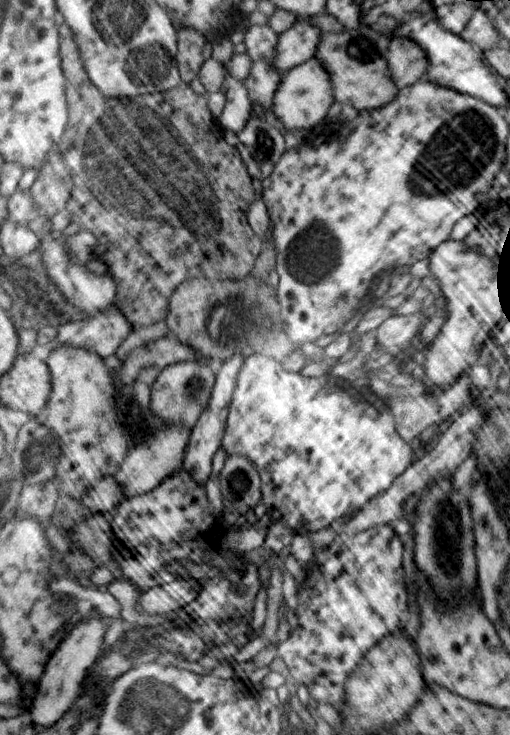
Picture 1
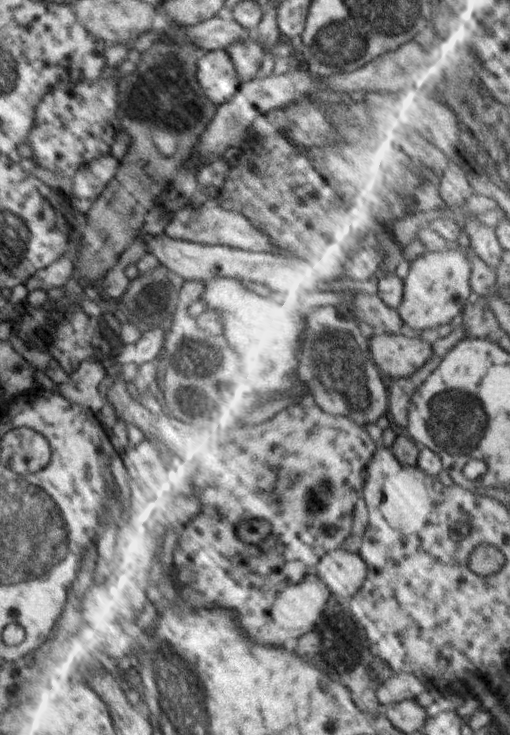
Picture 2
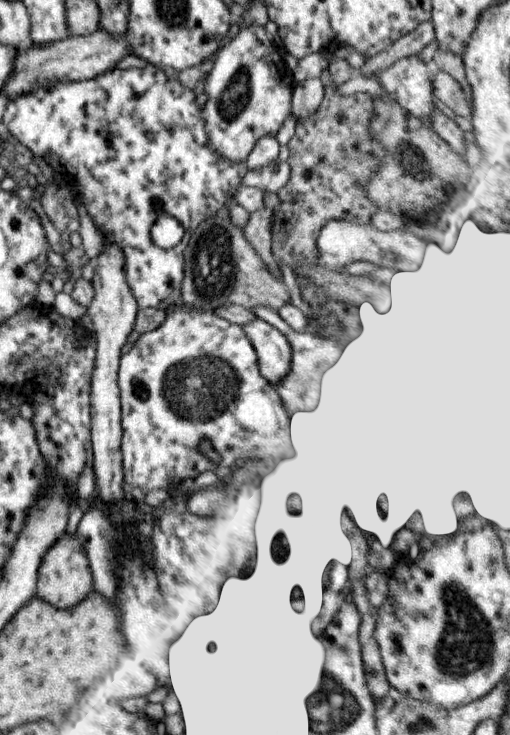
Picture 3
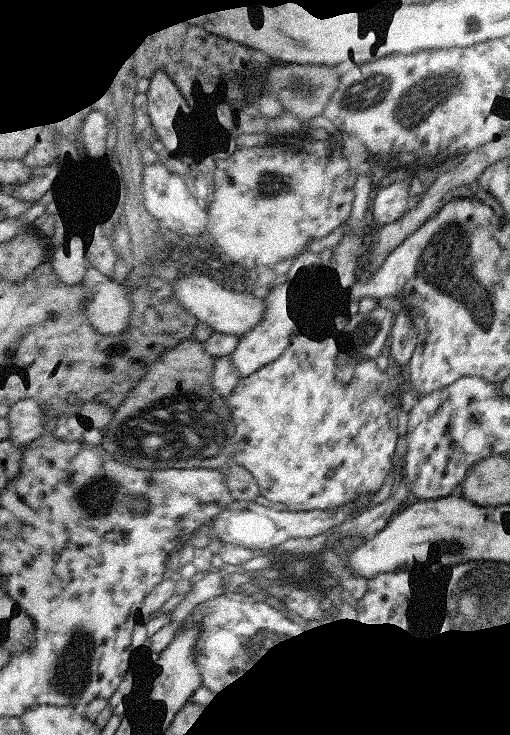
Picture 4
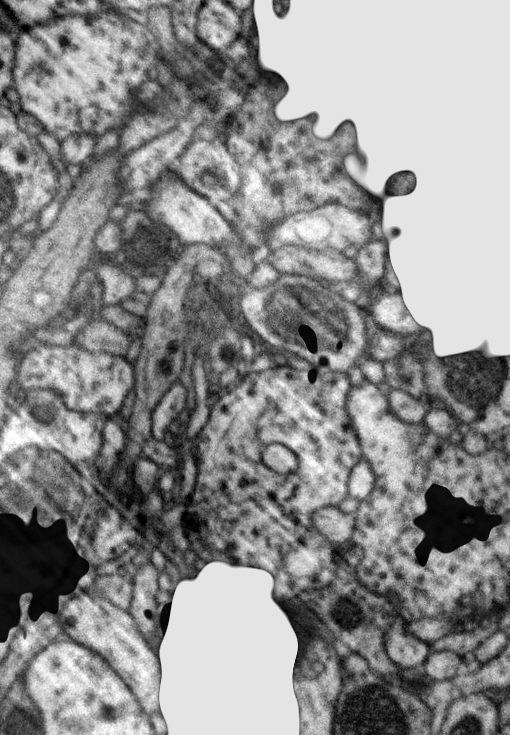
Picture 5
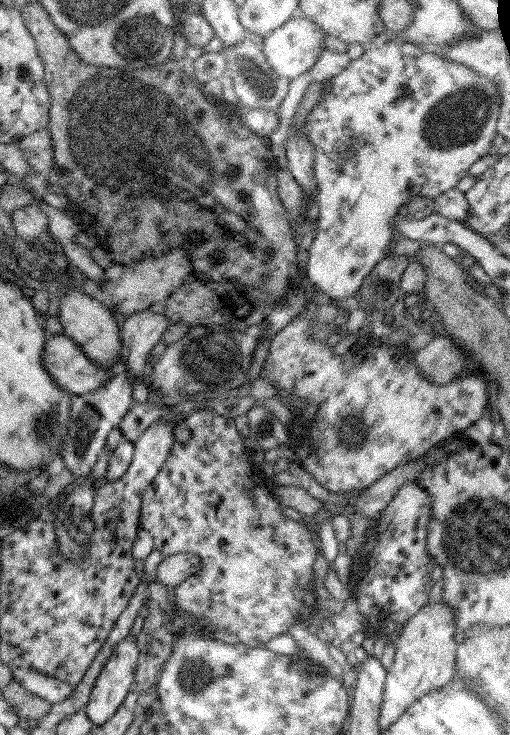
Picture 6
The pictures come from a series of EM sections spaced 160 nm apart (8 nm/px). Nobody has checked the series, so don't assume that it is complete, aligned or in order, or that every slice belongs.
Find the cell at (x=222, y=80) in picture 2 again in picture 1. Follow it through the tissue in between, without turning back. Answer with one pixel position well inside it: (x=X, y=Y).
(x=305, y=94)

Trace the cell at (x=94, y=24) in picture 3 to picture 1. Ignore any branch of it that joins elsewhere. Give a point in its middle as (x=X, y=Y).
(x=408, y=64)

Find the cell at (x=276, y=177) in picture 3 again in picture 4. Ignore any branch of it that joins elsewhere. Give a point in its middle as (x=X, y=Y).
(x=26, y=418)

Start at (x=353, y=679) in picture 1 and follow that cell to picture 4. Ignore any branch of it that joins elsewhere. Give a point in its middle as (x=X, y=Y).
(x=496, y=480)

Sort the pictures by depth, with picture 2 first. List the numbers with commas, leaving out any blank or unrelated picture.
2, 5, 6, 1, 4, 3

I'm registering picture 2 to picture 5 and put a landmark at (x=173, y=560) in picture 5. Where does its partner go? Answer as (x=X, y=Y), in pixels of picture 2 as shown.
(x=166, y=616)

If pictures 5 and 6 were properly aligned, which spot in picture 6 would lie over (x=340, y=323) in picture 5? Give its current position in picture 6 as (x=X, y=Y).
(x=166, y=369)

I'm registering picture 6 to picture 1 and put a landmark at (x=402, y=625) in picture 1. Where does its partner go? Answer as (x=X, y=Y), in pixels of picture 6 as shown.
(x=442, y=568)

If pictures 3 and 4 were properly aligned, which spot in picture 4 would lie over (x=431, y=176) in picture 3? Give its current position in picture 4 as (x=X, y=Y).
(x=12, y=247)

